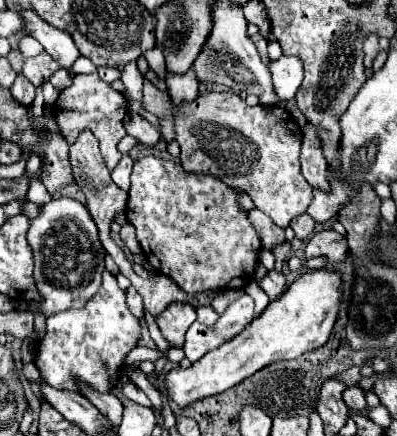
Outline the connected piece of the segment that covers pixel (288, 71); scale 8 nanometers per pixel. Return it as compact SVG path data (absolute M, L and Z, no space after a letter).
M281 56L277 60L269 62L269 72L273 78L275 94L279 94L279 100L287 102L293 100L301 80L303 80L303 64L295 56Z

